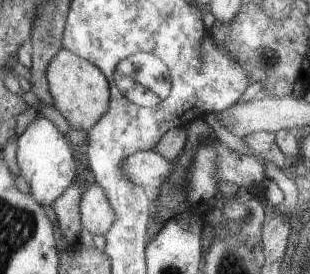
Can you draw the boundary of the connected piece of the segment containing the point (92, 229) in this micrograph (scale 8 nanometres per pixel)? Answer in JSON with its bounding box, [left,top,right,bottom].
[82,184,114,235]

